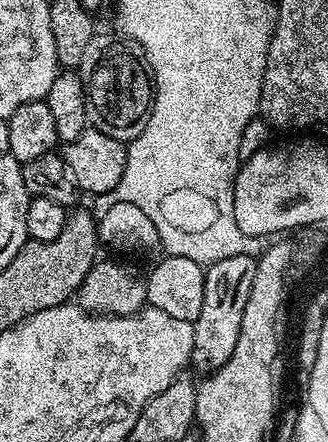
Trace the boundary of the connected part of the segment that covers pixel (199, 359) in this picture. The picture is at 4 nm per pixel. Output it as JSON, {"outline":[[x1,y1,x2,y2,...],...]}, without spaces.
{"outline":[[253,254,244,256,228,256,228,260,216,260,212,265,205,267,204,304,200,308,200,316,194,324,194,347,190,357,190,366,199,370,199,375,213,374,236,352,236,340,240,340,240,320,244,320,244,304,248,304,248,292,252,292,252,280,256,276,258,259]]}

